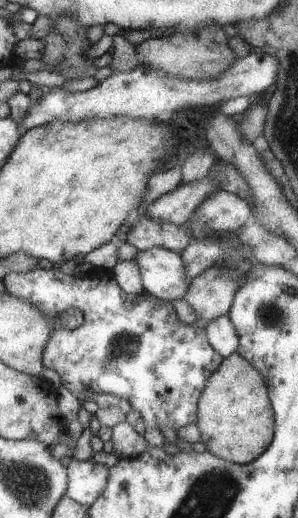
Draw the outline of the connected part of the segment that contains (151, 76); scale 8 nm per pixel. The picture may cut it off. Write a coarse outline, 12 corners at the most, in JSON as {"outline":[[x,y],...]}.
{"outline":[[258,50],[192,80],[139,64],[94,88],[59,87],[30,105],[25,132],[54,121],[126,115],[161,120],[278,82]]}

